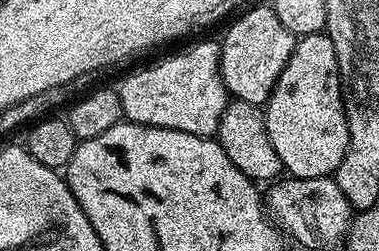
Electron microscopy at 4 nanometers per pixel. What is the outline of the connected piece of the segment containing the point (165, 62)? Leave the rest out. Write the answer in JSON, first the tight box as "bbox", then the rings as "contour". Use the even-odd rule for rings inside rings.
{"bbox":[116,43,228,137],"contour":[[[198,43],[179,55],[170,55],[143,71],[134,71],[116,90],[122,102],[123,116],[131,123],[176,129],[214,137],[218,134],[220,117],[228,102],[226,86],[220,73],[219,44]]]}

